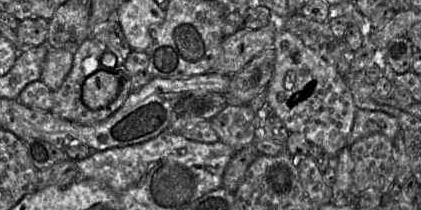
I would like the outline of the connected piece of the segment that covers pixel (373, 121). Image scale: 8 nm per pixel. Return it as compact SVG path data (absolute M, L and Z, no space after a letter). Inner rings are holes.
M358 109L346 146L349 147L360 138L373 133L381 133L394 140L399 132L400 125L395 117L382 111Z

